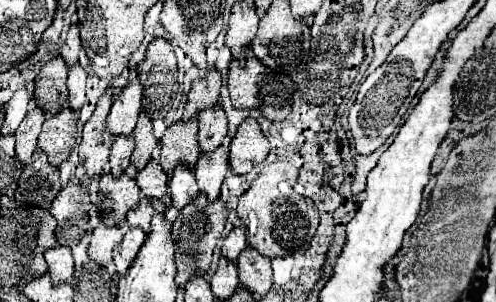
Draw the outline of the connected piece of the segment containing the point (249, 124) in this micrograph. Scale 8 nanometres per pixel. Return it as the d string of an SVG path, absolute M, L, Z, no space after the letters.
M245 119L239 125L237 135L229 147L229 169L235 175L245 175L265 161L269 155L269 143L263 137L255 119Z

